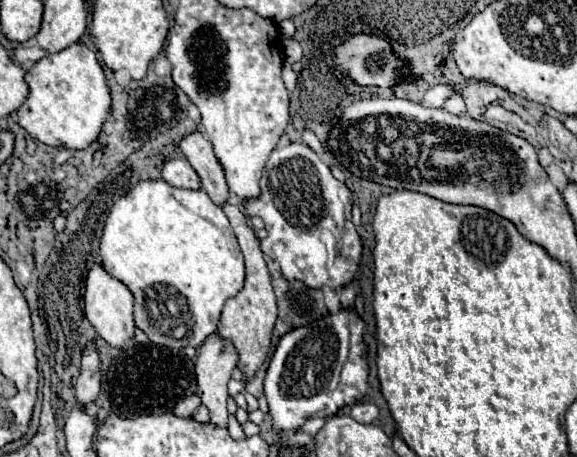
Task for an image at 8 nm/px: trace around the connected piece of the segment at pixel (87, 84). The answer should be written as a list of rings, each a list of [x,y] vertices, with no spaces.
[[[73,43],[59,53],[47,55],[27,71],[29,97],[17,109],[19,125],[45,145],[87,149],[99,135],[107,115],[111,113],[111,93],[105,71],[97,61],[97,53],[83,43]]]

